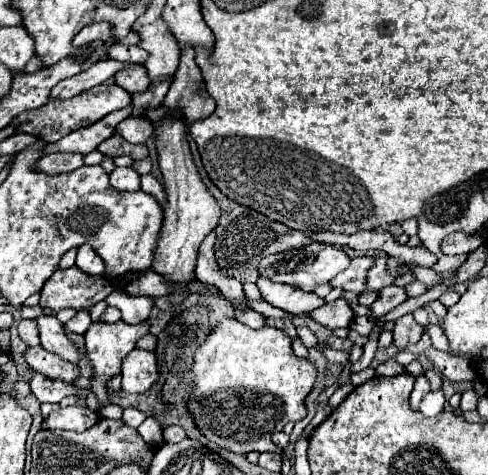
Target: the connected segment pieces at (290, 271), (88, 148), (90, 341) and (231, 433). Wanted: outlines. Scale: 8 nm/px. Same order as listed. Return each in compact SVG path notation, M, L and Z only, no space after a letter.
M314 242L314 244L304 246L304 248L286 250L286 252L280 252L280 254L272 254L272 256L262 258L262 262L258 266L258 272L260 272L260 276L264 276L264 278L268 278L272 282L290 284L290 286L296 286L296 288L300 288L304 292L314 292L316 286L330 282L348 264L350 264L350 258L346 256L344 250L334 248L334 246L328 246L328 244Z
M132 104L102 118L102 122L96 122L94 126L76 130L74 134L64 136L60 142L56 144L46 144L44 154L52 154L52 152L76 152L76 154L90 154L92 150L96 150L104 140L108 140L114 134L114 128L126 120L132 114Z
M122 320L120 322L114 322L114 324L102 324L102 322L96 322L88 328L86 332L86 352L84 352L84 358L92 370L92 392L96 396L106 396L106 382L120 374L120 364L122 364L122 358L136 348L136 340L140 336L148 334L148 322L140 322L138 326L126 326Z
M222 318L210 330L208 338L194 352L192 372L194 380L186 396L186 412L194 418L194 424L202 436L234 454L278 452L278 448L272 444L272 434L282 432L284 424L298 422L306 416L304 400L316 382L316 368L308 360L294 356L288 334L272 326L254 330L236 318Z

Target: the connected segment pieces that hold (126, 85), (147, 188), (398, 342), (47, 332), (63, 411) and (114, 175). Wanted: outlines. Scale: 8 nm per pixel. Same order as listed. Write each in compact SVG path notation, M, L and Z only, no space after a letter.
M130 64L122 70L118 70L118 74L114 74L114 82L120 88L134 94L138 90L146 90L146 86L150 84L150 78L148 78L148 72L142 64Z
M146 174L142 176L142 190L150 196L154 196L158 202L162 202L162 184L152 176L152 174Z
M406 314L394 324L394 346L404 350L408 344L416 344L424 334L424 328L414 320L412 314Z
M38 316L36 318L36 324L38 324L38 330L40 330L40 344L44 350L50 350L62 358L66 358L68 362L74 362L76 364L76 356L82 356L78 352L78 348L74 346L74 342L70 342L64 334L64 328L62 324L58 322L56 316Z
M68 406L68 408L60 408L58 412L50 412L46 416L46 420L42 422L42 430L74 430L74 432L82 432L88 430L90 426L94 426L94 422L98 422L96 412L92 412L88 406Z
M114 168L110 172L110 184L116 190L138 192L140 190L140 176L132 168Z

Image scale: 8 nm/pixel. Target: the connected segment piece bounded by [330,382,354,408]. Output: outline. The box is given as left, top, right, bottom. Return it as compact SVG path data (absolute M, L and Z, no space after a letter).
M352 382L342 384L342 386L340 386L340 388L338 388L338 390L336 390L332 396L330 396L330 406L332 406L332 408L336 408L336 406L338 406L338 404L340 404L340 402L342 402L342 400L344 400L344 398L346 398L346 396L352 392L352 390L354 390Z

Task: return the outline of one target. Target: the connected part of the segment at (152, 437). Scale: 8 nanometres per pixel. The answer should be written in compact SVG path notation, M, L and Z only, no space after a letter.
M146 418L140 426L138 426L138 432L142 438L146 438L146 442L150 442L154 448L160 448L162 446L162 426L154 420L154 418Z

